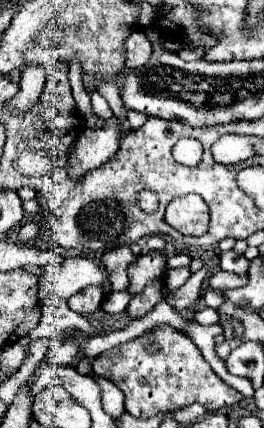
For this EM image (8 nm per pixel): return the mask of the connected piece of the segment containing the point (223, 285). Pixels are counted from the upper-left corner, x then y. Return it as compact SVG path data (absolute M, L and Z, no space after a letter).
M218 269L208 285L210 289L232 289L232 287L244 287L248 283L248 275L236 275L236 273L228 273L228 271L222 271Z

